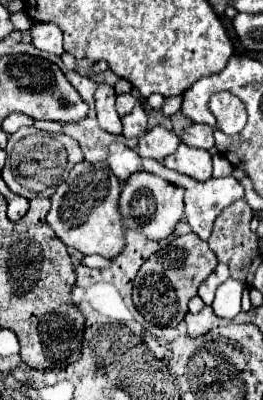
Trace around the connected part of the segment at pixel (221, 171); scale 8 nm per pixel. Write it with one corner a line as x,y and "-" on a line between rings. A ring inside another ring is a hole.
215,155
213,157
213,177
225,177
231,173
233,173
233,165
223,155

